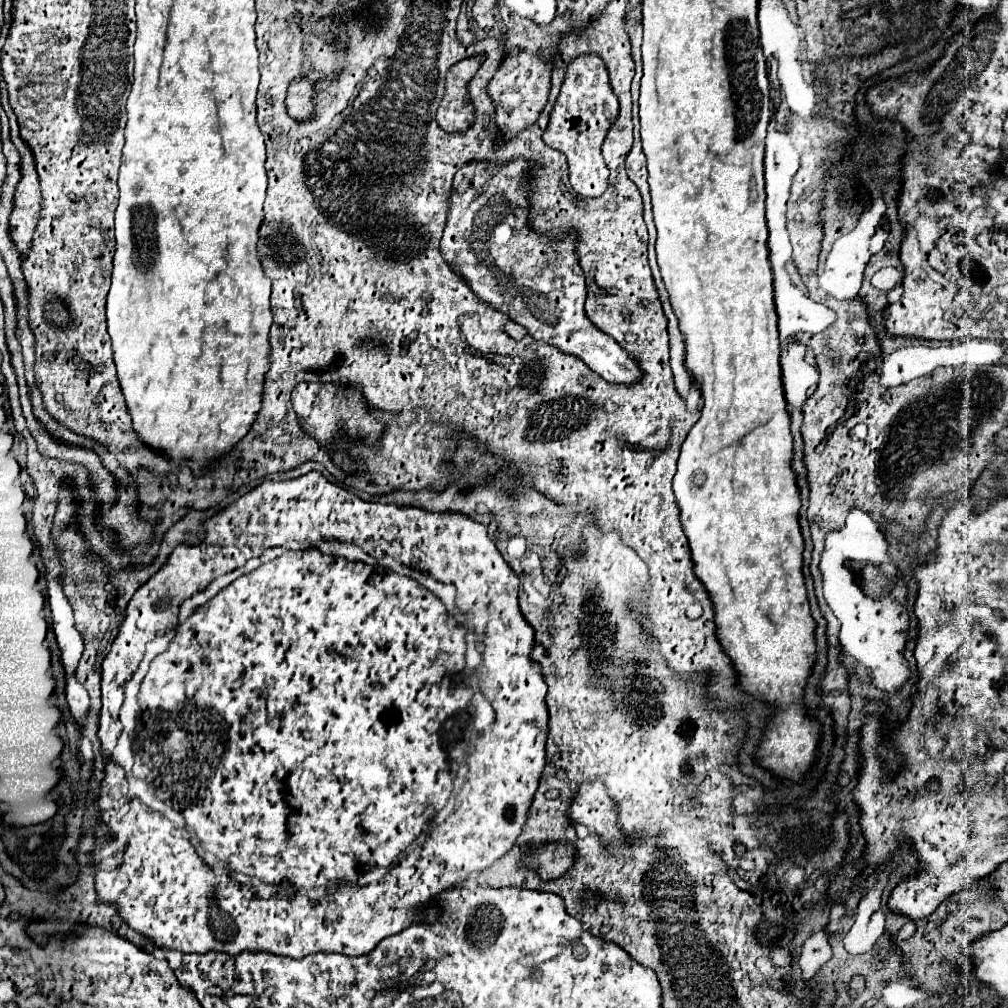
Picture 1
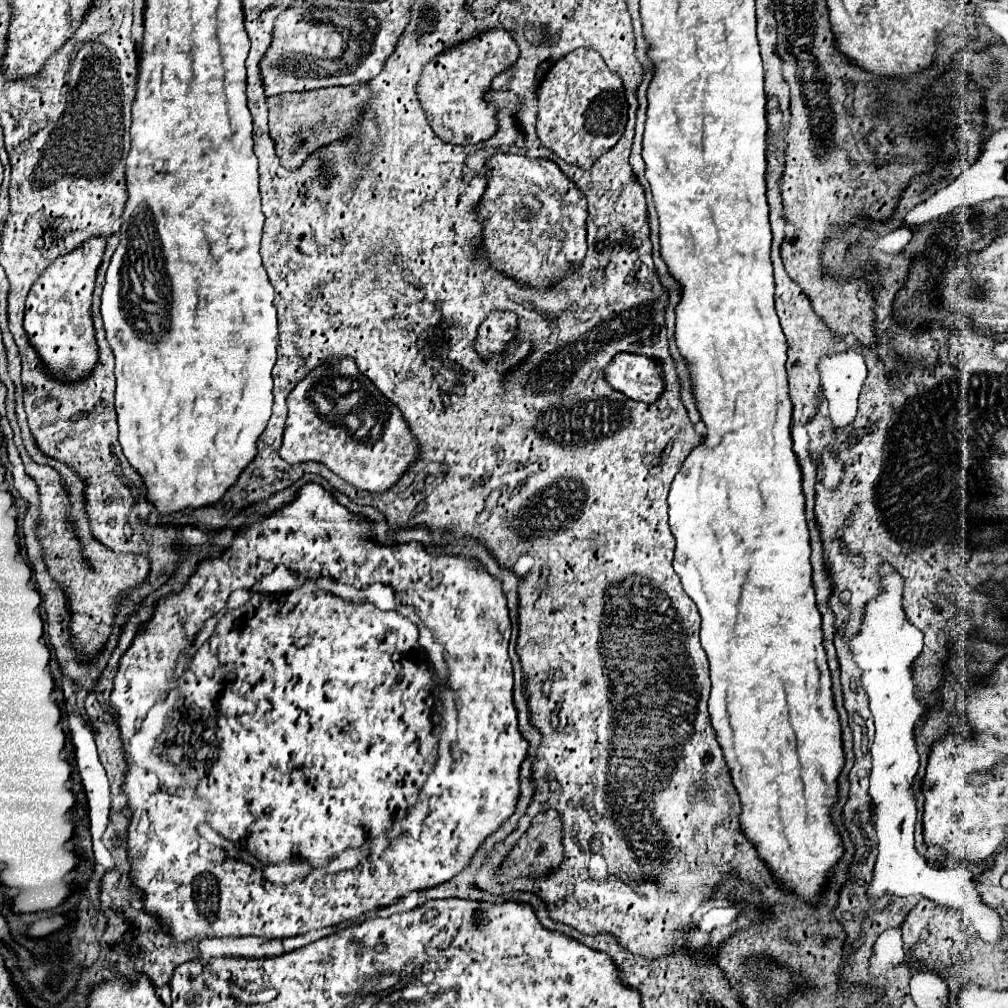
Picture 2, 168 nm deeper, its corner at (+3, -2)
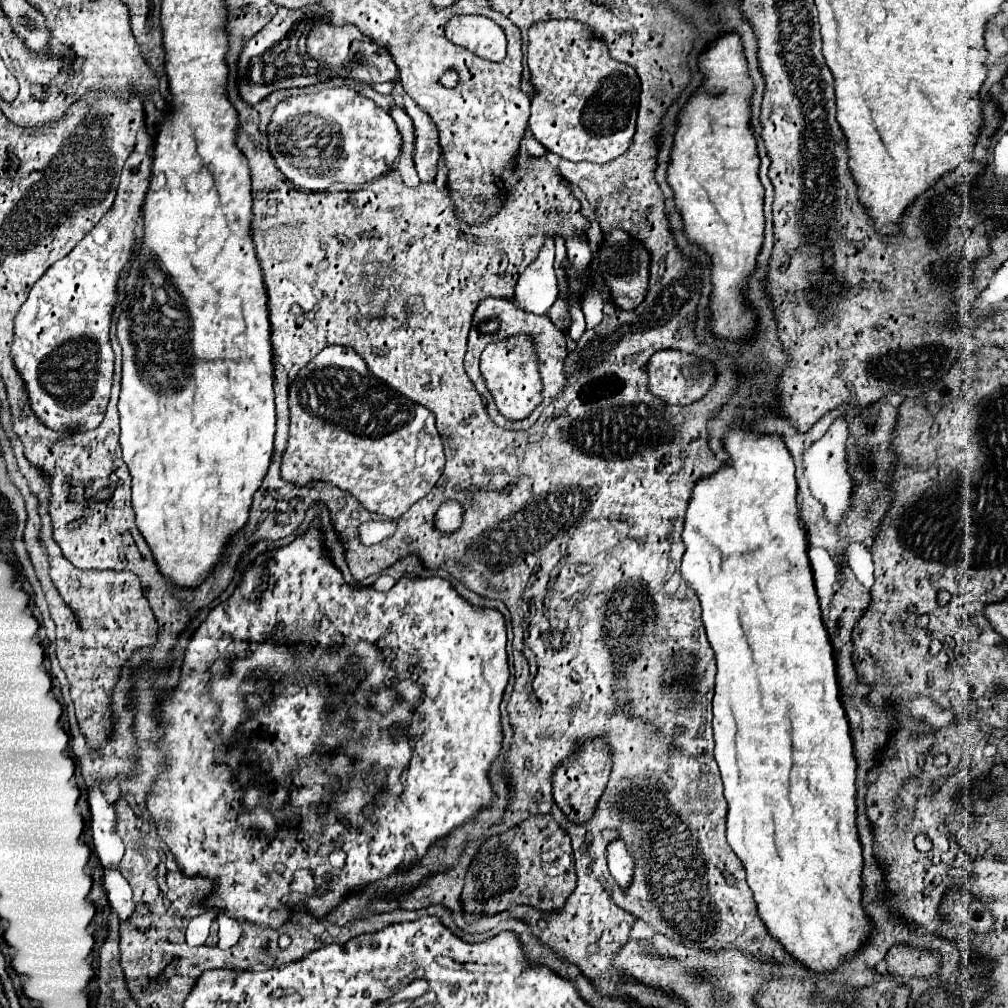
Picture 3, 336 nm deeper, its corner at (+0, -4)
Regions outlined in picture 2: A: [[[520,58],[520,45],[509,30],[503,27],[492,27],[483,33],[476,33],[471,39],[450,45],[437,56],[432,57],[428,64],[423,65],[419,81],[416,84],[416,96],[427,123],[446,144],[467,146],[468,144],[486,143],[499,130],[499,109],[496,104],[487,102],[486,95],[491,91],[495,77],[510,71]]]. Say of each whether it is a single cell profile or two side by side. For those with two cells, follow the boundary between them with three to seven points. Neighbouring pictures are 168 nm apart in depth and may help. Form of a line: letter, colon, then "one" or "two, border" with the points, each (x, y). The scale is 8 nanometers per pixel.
A: one

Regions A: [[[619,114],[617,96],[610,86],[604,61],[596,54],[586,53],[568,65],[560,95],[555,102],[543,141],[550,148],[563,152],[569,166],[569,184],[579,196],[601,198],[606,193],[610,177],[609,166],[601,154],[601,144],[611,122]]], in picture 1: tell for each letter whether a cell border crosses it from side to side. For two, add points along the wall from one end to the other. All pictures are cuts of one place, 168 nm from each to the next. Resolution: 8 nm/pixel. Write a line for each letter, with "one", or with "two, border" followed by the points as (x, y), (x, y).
A: one

